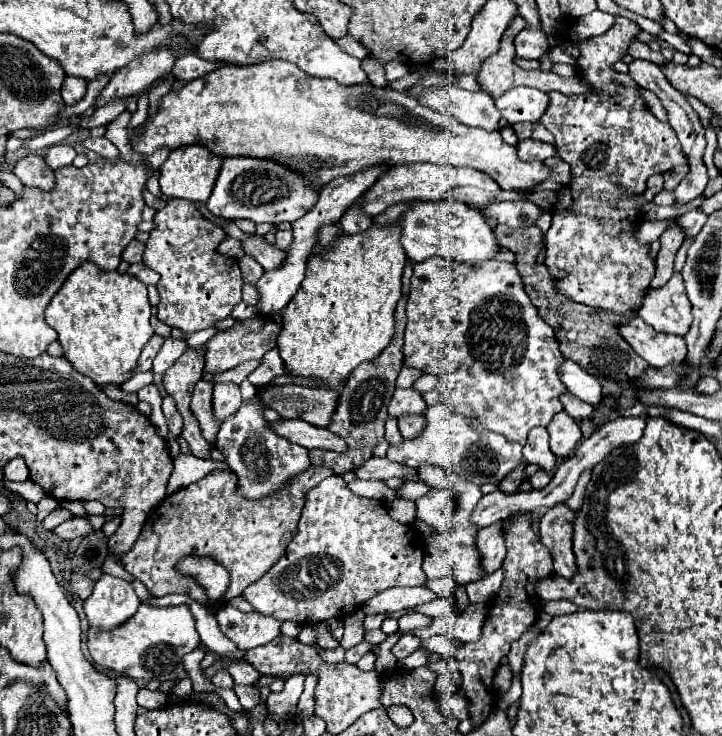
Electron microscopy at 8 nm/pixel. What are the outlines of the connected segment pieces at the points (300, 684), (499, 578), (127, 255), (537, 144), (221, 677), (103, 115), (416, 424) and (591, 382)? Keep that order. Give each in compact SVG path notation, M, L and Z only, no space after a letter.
M292 674L286 678L286 686L278 694L270 694L266 700L268 712L276 714L280 718L292 718L296 714L298 698L304 690L304 678L306 674Z
M500 567L494 573L479 580L472 582L465 588L469 601L472 604L488 603L495 599L498 590L504 580L503 570Z
M132 240L124 252L122 252L122 260L128 262L128 264L134 264L134 262L142 262L142 250L144 250L144 244L138 242L138 240Z
M526 138L518 142L518 156L520 160L546 160L550 156L556 156L556 146L534 138Z
M226 670L214 674L214 676L212 676L212 684L214 684L216 688L234 688L234 680L232 680L232 676L230 676Z
M124 101L111 102L105 106L97 108L94 114L90 117L82 118L80 123L75 126L75 130L82 127L84 129L92 129L98 126L106 125L126 109L126 102Z
M414 414L414 416L402 416L398 420L398 428L400 428L400 434L404 438L418 438L420 432L424 430L426 426L426 418L424 414Z
M566 360L560 368L560 380L566 384L568 392L574 394L576 398L580 398L582 402L588 404L600 404L602 400L602 384L592 376L586 374L580 366L576 366L576 362Z

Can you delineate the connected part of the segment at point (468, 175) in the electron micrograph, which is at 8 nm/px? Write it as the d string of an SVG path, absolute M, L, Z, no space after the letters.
M458 168L458 184L460 186L476 186L488 192L498 192L498 184L484 172L474 168Z

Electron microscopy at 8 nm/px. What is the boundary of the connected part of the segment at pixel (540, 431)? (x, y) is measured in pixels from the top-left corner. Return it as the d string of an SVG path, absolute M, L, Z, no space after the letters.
M532 428L532 432L528 434L528 442L524 446L524 458L526 462L536 464L546 472L556 468L556 456L550 450L550 436L546 428Z

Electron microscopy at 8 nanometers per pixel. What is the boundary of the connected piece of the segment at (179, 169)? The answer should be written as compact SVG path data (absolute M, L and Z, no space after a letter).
M190 144L190 146L180 146L170 152L168 162L162 164L160 170L160 190L166 198L186 198L186 200L196 200L196 202L206 202L208 196L212 194L216 176L220 172L222 158L208 152L208 148L200 144Z

